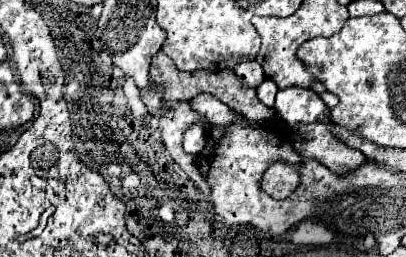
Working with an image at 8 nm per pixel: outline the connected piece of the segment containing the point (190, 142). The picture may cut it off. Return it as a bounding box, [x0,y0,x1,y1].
[183,125,205,155]

